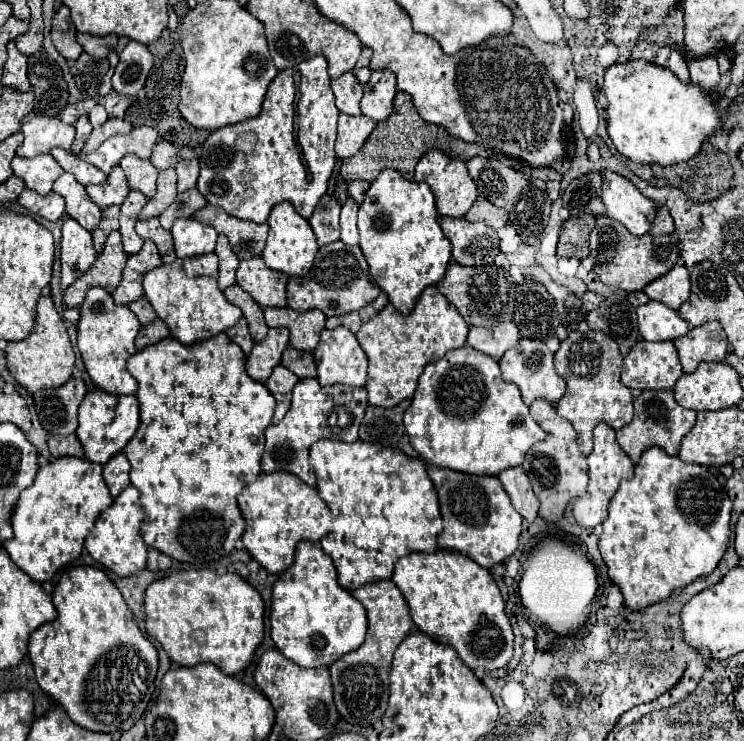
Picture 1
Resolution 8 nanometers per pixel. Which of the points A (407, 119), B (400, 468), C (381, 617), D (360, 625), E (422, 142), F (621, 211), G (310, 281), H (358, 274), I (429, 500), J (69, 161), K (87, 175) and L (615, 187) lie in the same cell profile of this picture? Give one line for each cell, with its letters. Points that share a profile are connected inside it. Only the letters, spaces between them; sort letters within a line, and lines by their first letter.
A E
B I
C
D
F L
G H
J K

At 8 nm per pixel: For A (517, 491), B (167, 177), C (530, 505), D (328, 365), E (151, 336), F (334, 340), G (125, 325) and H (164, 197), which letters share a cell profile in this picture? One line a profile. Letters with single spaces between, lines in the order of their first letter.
A C
B H
D F
E
G

